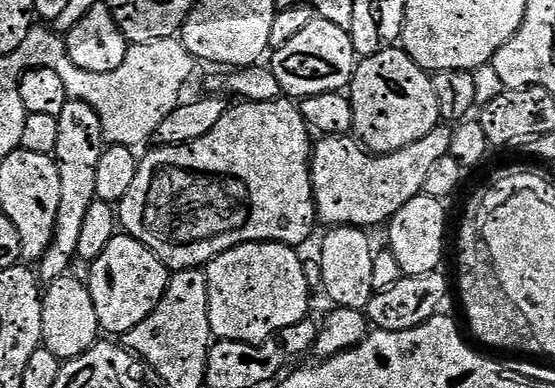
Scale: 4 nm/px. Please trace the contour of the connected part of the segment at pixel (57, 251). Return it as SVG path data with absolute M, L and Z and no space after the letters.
M70 100L62 108L58 118L58 144L56 145L56 167L62 180L62 200L58 204L58 220L54 228L54 236L50 248L38 259L38 274L45 283L55 278L63 278L69 273L68 265L76 258L78 236L82 232L82 219L90 204L97 201L95 185L99 158L106 147L102 124L98 120L98 112L90 108L90 104Z

